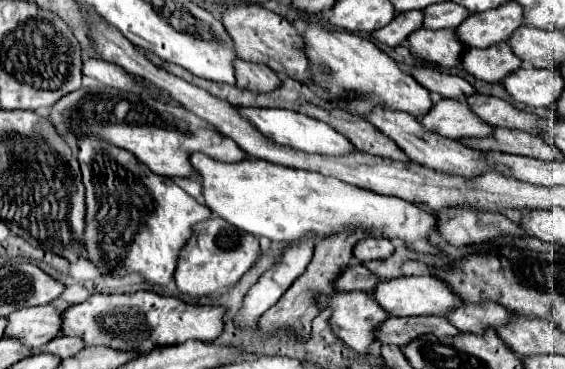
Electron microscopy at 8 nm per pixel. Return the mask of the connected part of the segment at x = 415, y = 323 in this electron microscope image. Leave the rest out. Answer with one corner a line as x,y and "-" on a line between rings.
412,316
412,318
388,318
378,330
378,342
406,346
422,334
458,336
460,330
440,316

